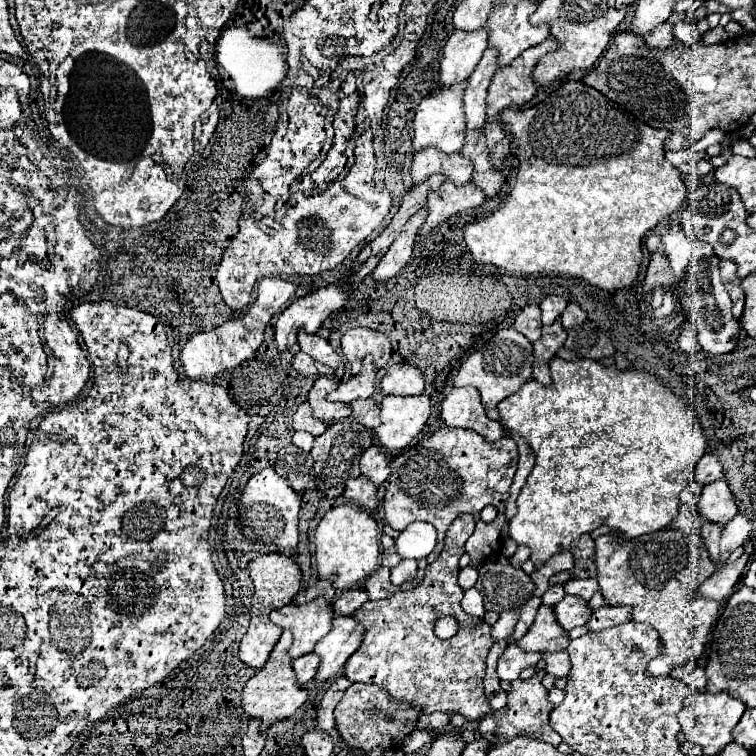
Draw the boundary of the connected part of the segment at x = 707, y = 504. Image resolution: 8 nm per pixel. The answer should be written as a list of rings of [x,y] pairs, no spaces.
[[[725,480],[703,486],[703,494],[701,494],[701,502],[699,502],[701,518],[725,526],[737,512],[739,510],[737,510],[735,498]]]

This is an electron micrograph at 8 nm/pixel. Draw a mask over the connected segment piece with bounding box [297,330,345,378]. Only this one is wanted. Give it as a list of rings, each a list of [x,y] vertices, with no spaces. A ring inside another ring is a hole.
[[[299,330],[299,332],[297,332],[297,344],[299,344],[299,348],[301,348],[305,354],[309,354],[309,356],[313,356],[317,362],[333,368],[333,372],[335,372],[337,378],[343,376],[345,365],[342,362],[342,358],[339,358],[339,354],[333,350],[333,346],[331,346],[325,338],[321,338],[321,336],[317,336],[317,334],[307,334],[305,330]]]

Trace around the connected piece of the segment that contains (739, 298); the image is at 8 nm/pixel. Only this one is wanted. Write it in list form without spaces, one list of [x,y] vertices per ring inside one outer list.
[[[721,260],[719,270],[721,280],[733,300],[733,316],[739,318],[743,312],[743,290],[741,290],[741,278],[737,276],[737,264],[733,260]]]

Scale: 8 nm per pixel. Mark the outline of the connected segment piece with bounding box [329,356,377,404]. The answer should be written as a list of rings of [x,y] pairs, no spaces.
[[[369,356],[363,358],[363,368],[359,374],[351,376],[347,382],[341,382],[333,394],[329,394],[331,402],[353,402],[357,398],[369,398],[375,394],[375,376],[377,370],[373,368],[373,360]]]

